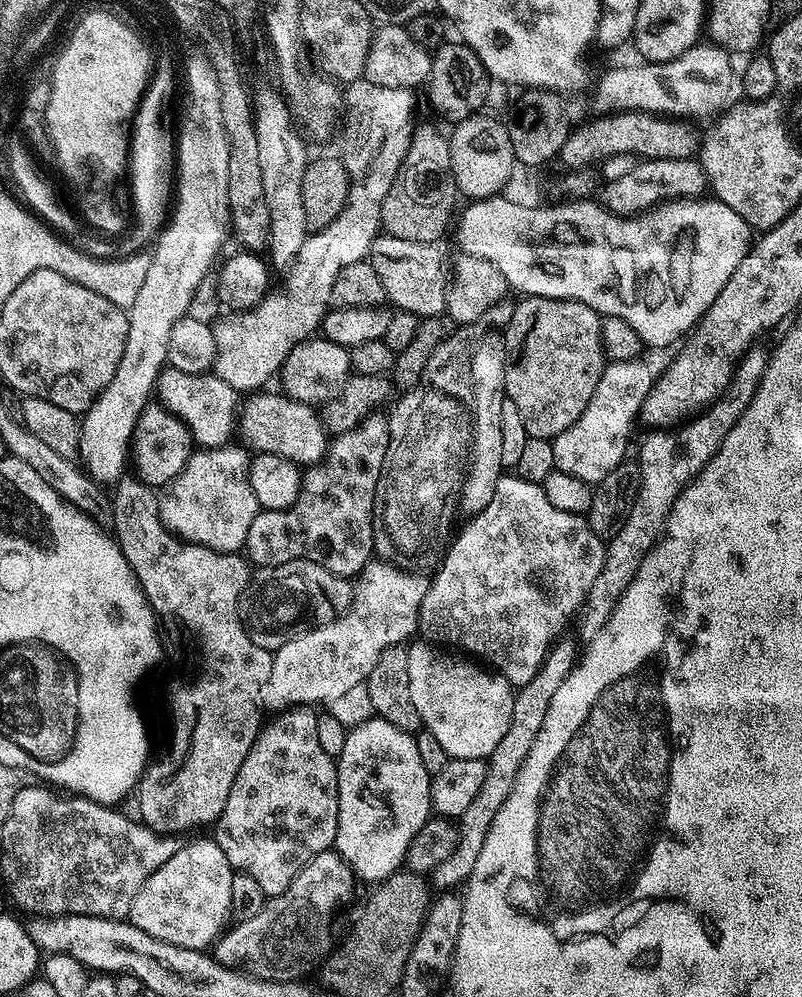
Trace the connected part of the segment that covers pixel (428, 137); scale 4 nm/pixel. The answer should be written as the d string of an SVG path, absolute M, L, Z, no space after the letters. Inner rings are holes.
M420 124L415 129L396 180L380 204L380 222L387 235L402 238L413 246L428 246L447 230L458 197L448 142L449 137L432 124Z

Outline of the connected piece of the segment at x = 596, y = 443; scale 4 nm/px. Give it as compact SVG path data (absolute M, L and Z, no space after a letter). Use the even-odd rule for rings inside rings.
M637 358L626 362L614 360L605 363L602 378L598 382L598 386L590 398L590 406L586 406L582 418L578 418L578 422L574 422L574 426L562 430L562 434L558 434L552 441L556 471L574 474L574 478L582 478L582 482L595 486L602 482L602 478L606 478L606 474L610 474L610 470L614 470L614 466L625 463L627 456L624 455L628 452L628 439L632 436L632 422L637 421L640 407L646 400L646 394L652 389L654 379L654 371L652 372L651 366L643 364L642 361L643 359Z

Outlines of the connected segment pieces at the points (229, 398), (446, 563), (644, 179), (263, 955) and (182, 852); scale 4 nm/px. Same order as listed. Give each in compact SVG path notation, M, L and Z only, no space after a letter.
M169 367L161 372L156 382L155 395L165 408L184 421L192 433L192 439L200 448L222 448L234 436L237 427L238 400L237 389L227 385L218 375L200 373L183 373L182 370Z
M515 474L501 475L500 481L494 486L494 498L490 498L488 505L482 511L475 513L469 520L472 521L461 530L460 537L458 537L458 532L455 539L449 543L442 559L439 561L438 567L440 569L437 570L436 577L434 575L431 577L426 594L422 598L418 632L419 635L424 635L421 637L425 641L431 642L433 645L453 644L456 648L465 648L469 652L469 654L467 653L469 657L481 656L485 660L483 663L495 669L509 684L523 686L526 682L530 682L530 678L534 678L534 674L538 674L548 649L557 639L560 634L558 632L564 626L564 619L570 615L573 617L577 613L577 610L583 605L590 586L594 586L594 578L598 578L598 574L602 574L606 544L605 541L594 534L594 530L590 530L584 516L575 516L566 510L558 510L556 507L550 506L550 498L546 498L541 485L526 482Z
M641 159L623 178L607 181L602 188L602 203L616 216L637 216L665 200L696 198L705 191L706 177L695 159L646 160Z
M329 850L318 853L296 875L296 880L290 882L287 890L280 896L269 896L265 899L262 910L258 910L254 918L243 918L239 921L240 924L236 925L233 923L215 941L214 957L222 966L235 968L246 975L257 976L258 979L299 981L311 970L312 964L313 968L319 965L332 951L334 940L328 937L328 931L332 928L331 916L351 898L356 884L358 885L357 877L351 866L340 857L339 852Z
M215 839L181 843L174 858L146 878L130 906L127 919L150 934L151 938L173 943L174 946L207 949L229 923L233 875L234 869L230 862L226 862L226 854L222 854Z

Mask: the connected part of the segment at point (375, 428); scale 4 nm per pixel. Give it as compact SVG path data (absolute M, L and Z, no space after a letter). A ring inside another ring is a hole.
M369 414L357 427L351 428L349 432L343 432L327 445L327 452L323 459L311 465L303 473L300 492L297 493L296 501L289 508L261 510L256 513L254 522L250 522L250 530L246 534L243 547L247 559L253 565L273 568L291 560L306 559L315 564L321 564L335 576L359 577L374 556L372 511L376 487L384 474L384 459L390 442L388 416L376 415L380 414Z

